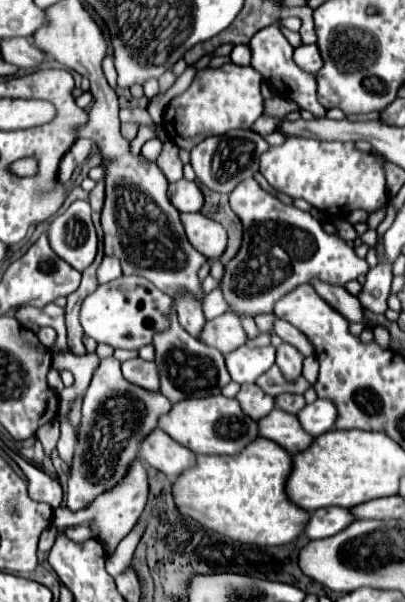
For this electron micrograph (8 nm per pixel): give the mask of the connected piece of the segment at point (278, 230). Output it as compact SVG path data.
M247 178L235 186L229 196L231 208L243 222L243 248L225 264L225 276L221 282L223 294L235 314L261 314L273 312L275 300L283 292L305 284L311 276L319 276L329 284L345 286L349 280L366 275L369 265L355 254L339 236L331 236L323 230L321 222L295 206L281 204L275 196L265 192L253 178Z

